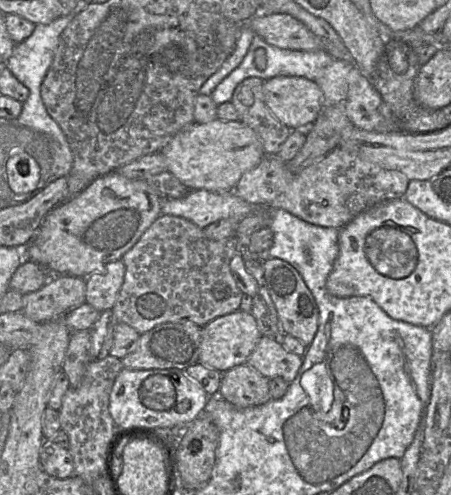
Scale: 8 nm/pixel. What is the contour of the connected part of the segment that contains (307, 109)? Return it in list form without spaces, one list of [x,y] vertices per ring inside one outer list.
[[[276,76],[264,80],[263,94],[275,117],[292,130],[309,128],[324,108],[320,87],[304,77]]]

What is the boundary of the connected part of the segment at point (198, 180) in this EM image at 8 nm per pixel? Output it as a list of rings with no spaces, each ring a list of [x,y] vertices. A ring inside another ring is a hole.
[[[219,118],[208,123],[193,122],[179,131],[160,151],[166,158],[167,171],[191,190],[234,191],[242,175],[256,167],[266,156],[258,134],[241,121]]]

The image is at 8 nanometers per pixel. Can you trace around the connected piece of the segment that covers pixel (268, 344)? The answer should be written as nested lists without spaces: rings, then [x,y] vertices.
[[[261,336],[246,363],[266,378],[281,377],[291,383],[303,364],[303,357],[287,351],[279,339]]]

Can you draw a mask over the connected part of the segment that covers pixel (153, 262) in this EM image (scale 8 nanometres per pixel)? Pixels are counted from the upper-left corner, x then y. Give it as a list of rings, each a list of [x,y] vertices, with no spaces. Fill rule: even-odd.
[[[160,215],[121,258],[125,264],[124,281],[111,310],[118,322],[128,324],[140,335],[163,323],[190,321],[204,327],[212,320],[240,309],[243,292],[230,269],[231,259],[236,253],[235,236],[211,240],[205,236],[203,228],[190,220]]]

